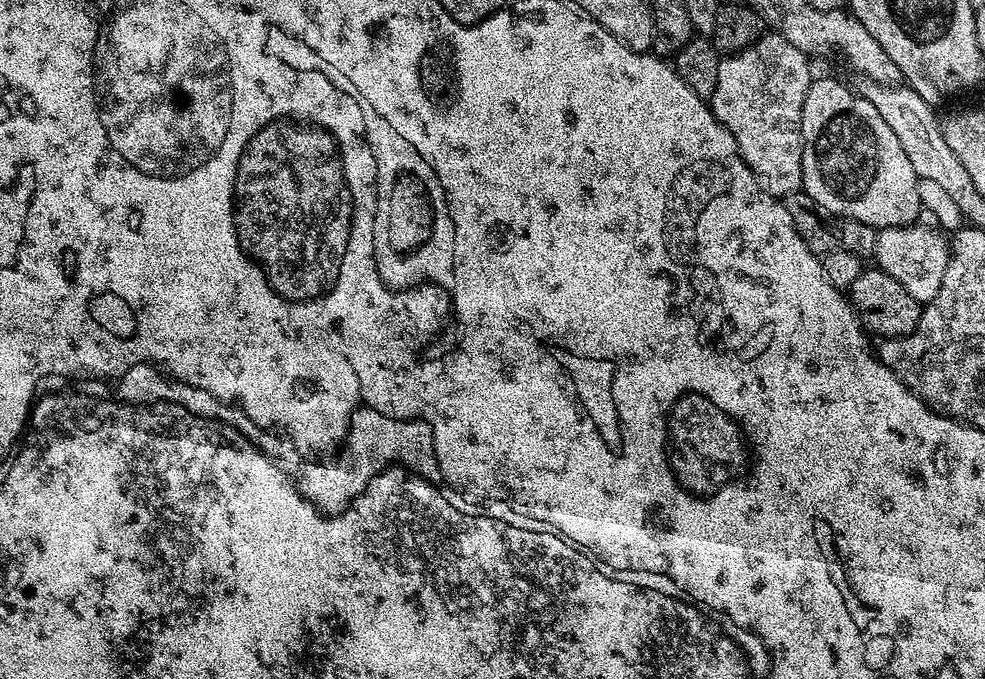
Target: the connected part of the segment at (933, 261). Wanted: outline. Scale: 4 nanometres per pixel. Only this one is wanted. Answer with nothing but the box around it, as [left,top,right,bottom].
[874,227,950,305]

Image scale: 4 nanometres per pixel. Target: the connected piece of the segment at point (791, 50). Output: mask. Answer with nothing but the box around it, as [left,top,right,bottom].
[710,30,810,198]

